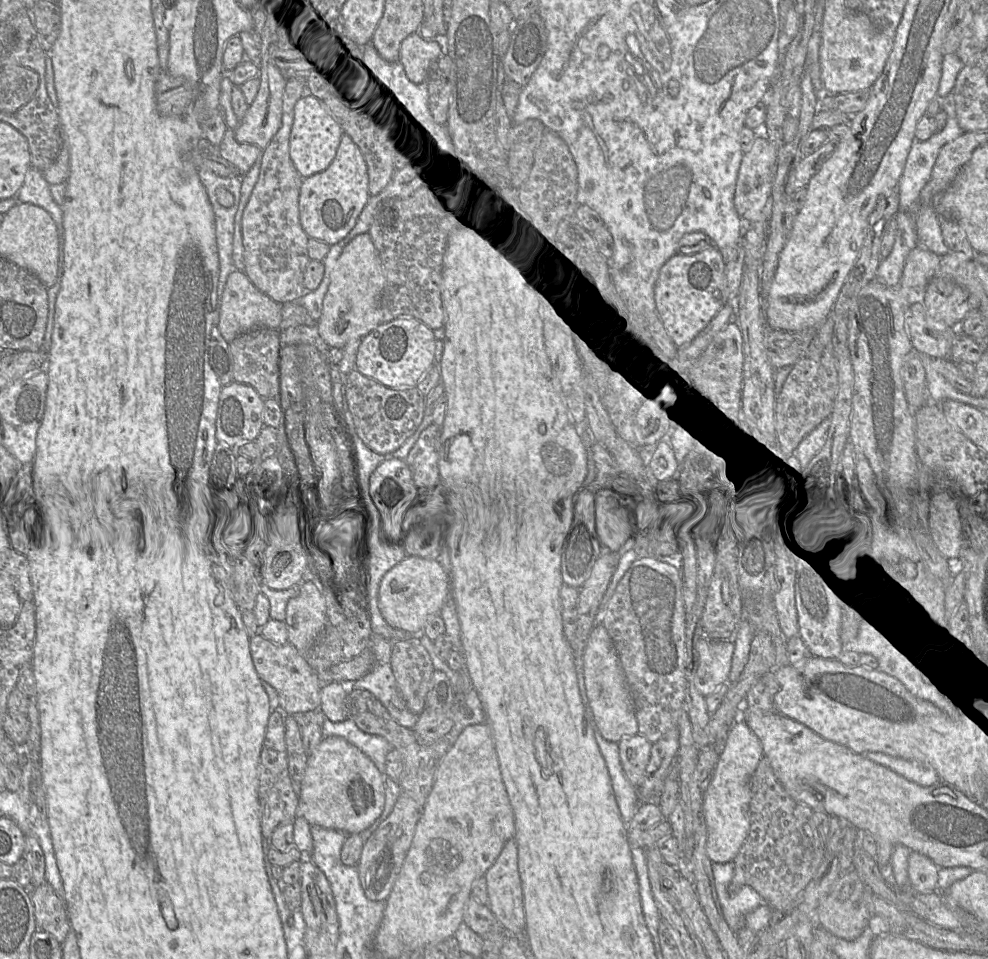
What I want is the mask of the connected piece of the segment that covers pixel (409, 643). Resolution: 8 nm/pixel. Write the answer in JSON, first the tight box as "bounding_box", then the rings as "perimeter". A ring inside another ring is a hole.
{"bounding_box":[390,639,435,716],"perimeter":[[[420,639],[395,641],[390,665],[407,708],[419,716],[427,707],[426,697],[435,670],[431,656]]]}

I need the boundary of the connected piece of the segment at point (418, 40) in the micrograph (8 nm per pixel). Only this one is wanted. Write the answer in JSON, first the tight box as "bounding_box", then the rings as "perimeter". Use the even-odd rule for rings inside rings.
{"bounding_box":[399,33,442,84],"perimeter":[[[414,33],[400,45],[399,64],[410,82],[422,84],[427,81],[432,64],[442,55],[438,41],[425,40]]]}

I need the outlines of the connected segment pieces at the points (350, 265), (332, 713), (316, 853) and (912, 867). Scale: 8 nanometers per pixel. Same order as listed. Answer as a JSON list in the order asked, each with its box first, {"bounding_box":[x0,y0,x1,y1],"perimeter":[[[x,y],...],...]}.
[{"bounding_box":[318,232,385,349],"perimeter":[[[369,232],[355,236],[343,248],[323,299],[318,330],[329,347],[343,349],[349,341],[362,339],[382,323],[385,280],[384,266]]]},{"bounding_box":[320,682,353,722],"perimeter":[[[353,682],[324,683],[321,689],[320,710],[333,722],[349,718],[348,693],[353,689]]]},{"bounding_box":[309,825,352,872],"perimeter":[[[318,825],[311,826],[311,835],[313,840],[313,850],[309,854],[310,860],[323,872],[325,869],[345,870],[340,872],[350,872],[352,865],[345,865],[341,861],[341,848],[348,837],[348,833],[340,830],[324,828]]]},{"bounding_box":[908,852,940,894],"perimeter":[[[912,852],[908,868],[910,885],[921,894],[939,891],[940,869],[927,855]]]}]

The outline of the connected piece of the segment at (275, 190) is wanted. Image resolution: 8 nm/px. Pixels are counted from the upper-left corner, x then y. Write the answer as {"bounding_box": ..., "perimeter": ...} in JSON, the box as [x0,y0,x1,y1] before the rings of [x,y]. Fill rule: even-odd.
{"bounding_box":[242,77,311,305],"perimeter":[[[306,77],[287,79],[283,96],[282,124],[268,146],[262,149],[259,178],[242,215],[244,273],[257,289],[282,305],[299,299],[305,291],[311,291],[306,290],[303,283],[305,268],[311,260],[308,253],[308,240],[310,237],[304,231],[299,218],[299,195],[304,178],[295,167],[289,151],[295,104],[307,92]]]}

